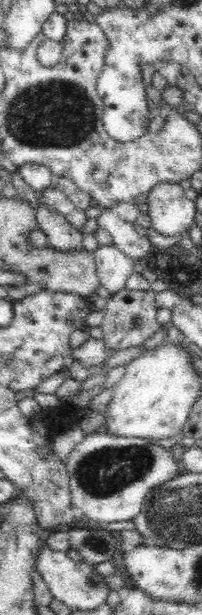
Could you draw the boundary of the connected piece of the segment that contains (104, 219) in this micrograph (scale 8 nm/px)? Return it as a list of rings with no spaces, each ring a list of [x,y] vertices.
[[[103,208],[96,221],[98,228],[111,235],[113,245],[135,262],[153,249],[149,240],[139,235],[135,225],[121,219],[113,208]]]

